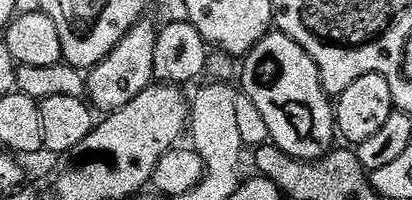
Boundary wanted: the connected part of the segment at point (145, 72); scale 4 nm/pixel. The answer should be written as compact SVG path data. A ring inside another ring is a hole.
M141 19L137 25L129 31L121 41L87 74L88 92L87 100L101 114L113 113L115 109L126 107L134 95L138 95L143 89L153 84L154 71L154 47L157 37L157 26L152 26L148 19ZM100 108L100 109L99 109Z

